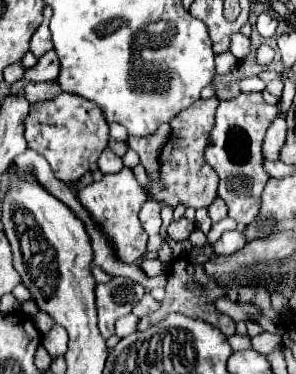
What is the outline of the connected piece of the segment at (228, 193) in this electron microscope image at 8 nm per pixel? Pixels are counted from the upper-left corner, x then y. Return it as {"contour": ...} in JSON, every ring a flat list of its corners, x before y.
{"contour":[[241,93,233,99,219,101,215,125,209,133,209,143,203,157,205,163,209,163,219,175,217,195,227,203,229,217,233,217,237,223,249,225,257,217,257,209,261,209,261,193,271,179,263,167,261,143,277,113,279,107,265,103,261,93]]}

